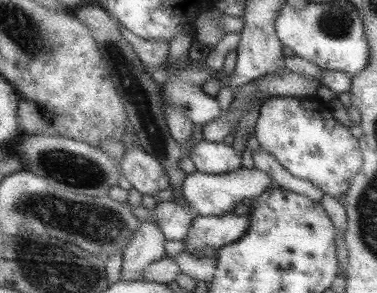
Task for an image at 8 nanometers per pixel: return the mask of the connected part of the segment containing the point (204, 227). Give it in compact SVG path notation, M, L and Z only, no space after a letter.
M234 211L221 216L196 216L183 239L183 251L203 251L205 247L218 250L222 246L232 244L249 226L247 215L237 215Z

